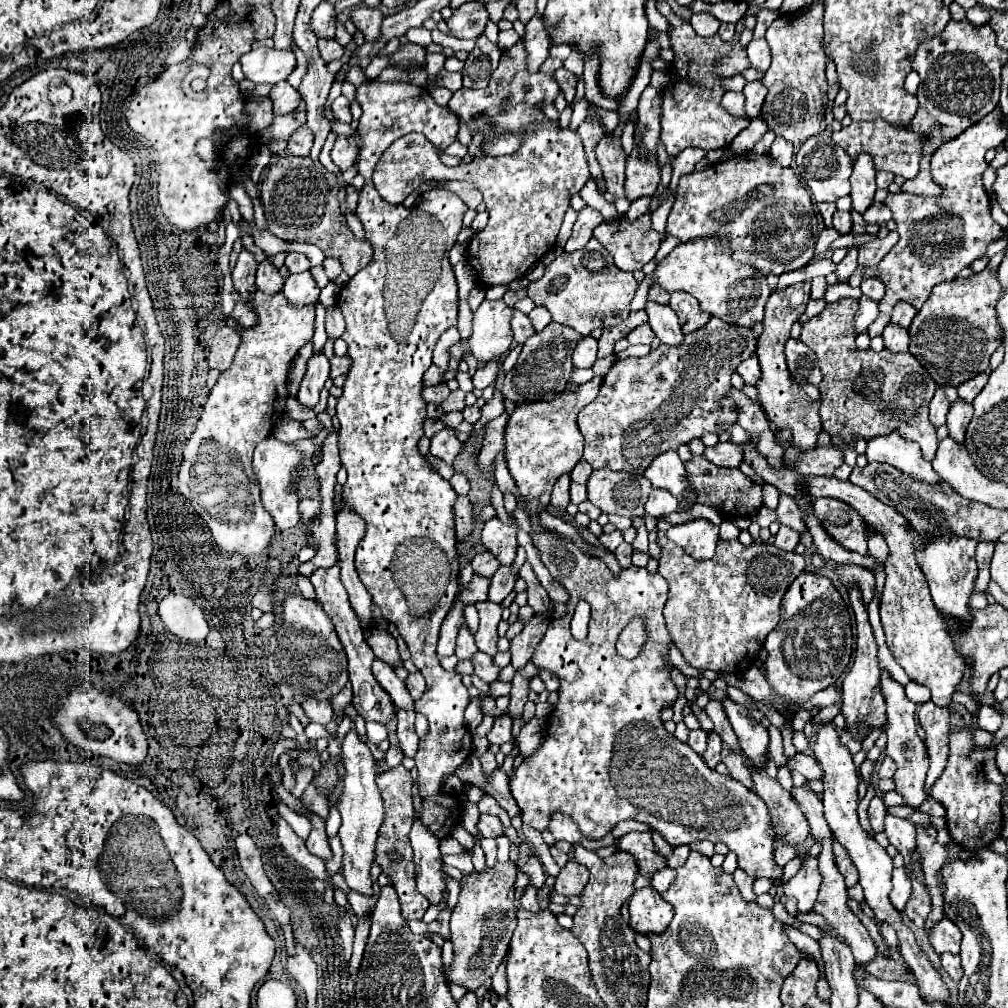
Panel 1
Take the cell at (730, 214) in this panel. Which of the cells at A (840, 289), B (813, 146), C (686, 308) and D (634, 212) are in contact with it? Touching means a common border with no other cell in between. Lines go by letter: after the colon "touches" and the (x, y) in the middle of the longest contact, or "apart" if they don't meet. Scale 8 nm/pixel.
A: apart
B: touches (811, 198)
C: apart
D: apart

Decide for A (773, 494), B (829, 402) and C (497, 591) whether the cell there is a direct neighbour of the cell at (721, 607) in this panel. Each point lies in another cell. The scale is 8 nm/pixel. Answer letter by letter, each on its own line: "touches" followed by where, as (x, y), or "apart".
A: apart
B: apart
C: apart

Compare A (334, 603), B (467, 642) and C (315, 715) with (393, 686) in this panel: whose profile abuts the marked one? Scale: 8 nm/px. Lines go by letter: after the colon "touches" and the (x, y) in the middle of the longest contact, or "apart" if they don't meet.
A: touches (380, 684)
B: apart
C: apart

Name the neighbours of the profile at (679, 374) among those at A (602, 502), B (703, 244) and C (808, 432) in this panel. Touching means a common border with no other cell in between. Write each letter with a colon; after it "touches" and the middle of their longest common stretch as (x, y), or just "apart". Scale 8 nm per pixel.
A: touches (619, 470)
B: touches (731, 324)
C: touches (756, 345)

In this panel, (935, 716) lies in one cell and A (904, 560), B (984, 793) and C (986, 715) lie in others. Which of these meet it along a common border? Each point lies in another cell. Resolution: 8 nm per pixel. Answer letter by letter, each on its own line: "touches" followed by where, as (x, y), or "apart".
A: touches (938, 705)
B: touches (945, 765)
C: apart

